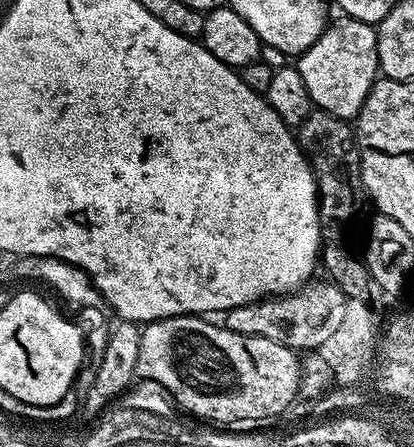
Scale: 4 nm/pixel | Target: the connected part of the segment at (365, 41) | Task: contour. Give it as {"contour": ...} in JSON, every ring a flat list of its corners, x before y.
{"contour":[[340,17,330,22,322,35,296,60,297,72,311,93,314,108,331,113,346,121,361,114,370,89,379,78,377,66,377,32,374,24]]}

